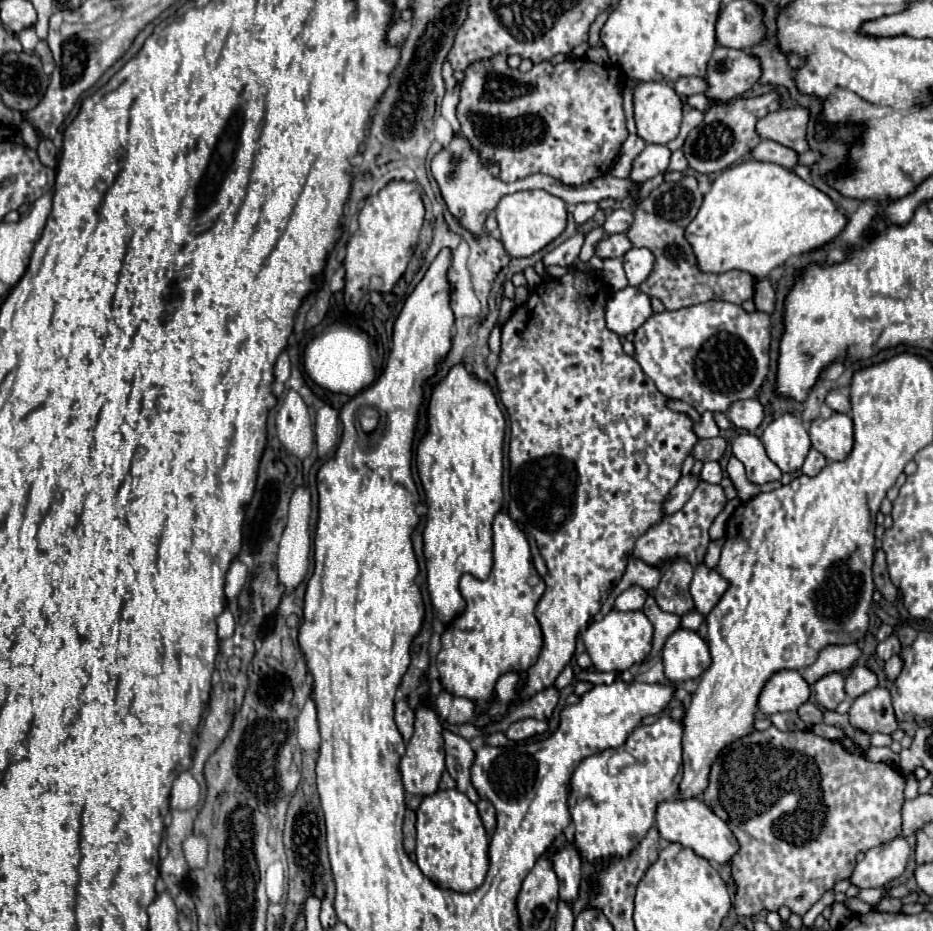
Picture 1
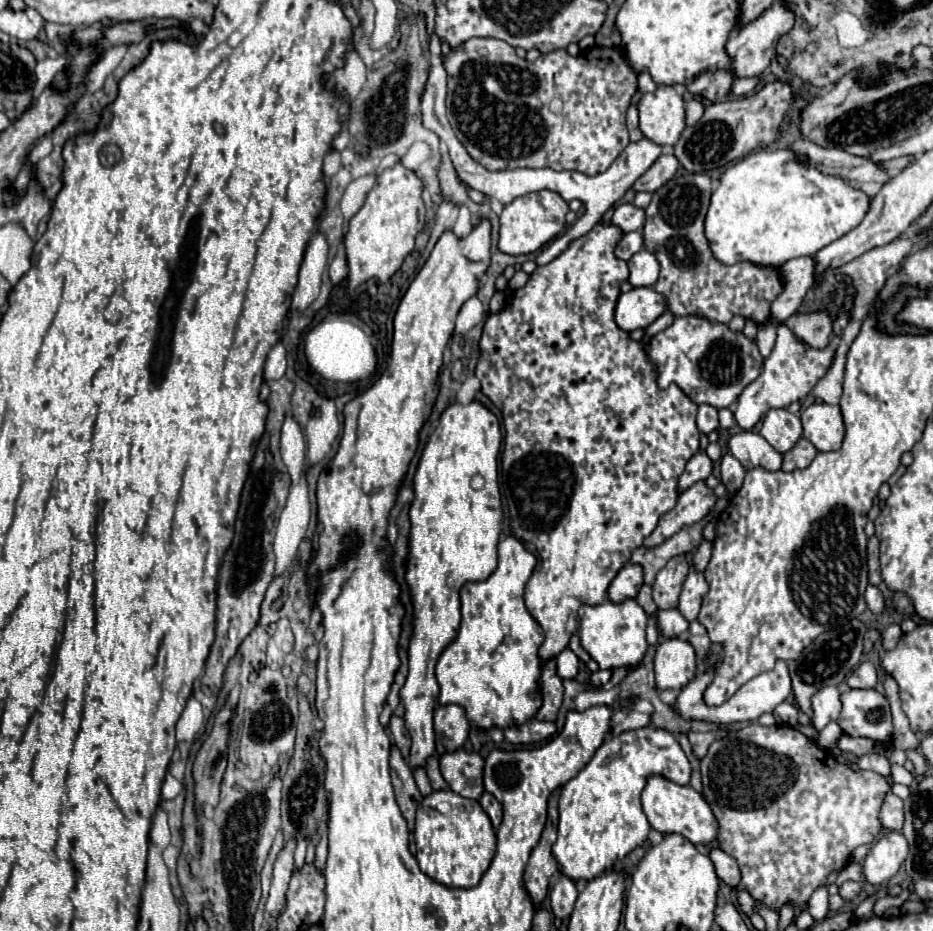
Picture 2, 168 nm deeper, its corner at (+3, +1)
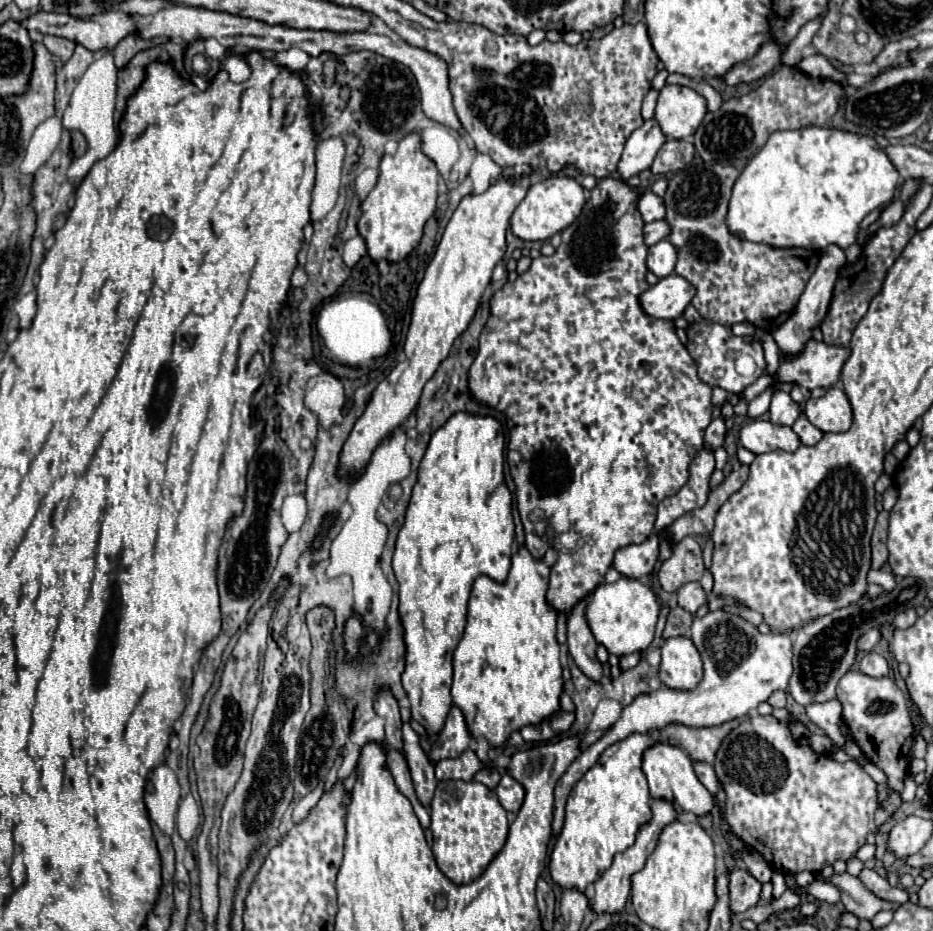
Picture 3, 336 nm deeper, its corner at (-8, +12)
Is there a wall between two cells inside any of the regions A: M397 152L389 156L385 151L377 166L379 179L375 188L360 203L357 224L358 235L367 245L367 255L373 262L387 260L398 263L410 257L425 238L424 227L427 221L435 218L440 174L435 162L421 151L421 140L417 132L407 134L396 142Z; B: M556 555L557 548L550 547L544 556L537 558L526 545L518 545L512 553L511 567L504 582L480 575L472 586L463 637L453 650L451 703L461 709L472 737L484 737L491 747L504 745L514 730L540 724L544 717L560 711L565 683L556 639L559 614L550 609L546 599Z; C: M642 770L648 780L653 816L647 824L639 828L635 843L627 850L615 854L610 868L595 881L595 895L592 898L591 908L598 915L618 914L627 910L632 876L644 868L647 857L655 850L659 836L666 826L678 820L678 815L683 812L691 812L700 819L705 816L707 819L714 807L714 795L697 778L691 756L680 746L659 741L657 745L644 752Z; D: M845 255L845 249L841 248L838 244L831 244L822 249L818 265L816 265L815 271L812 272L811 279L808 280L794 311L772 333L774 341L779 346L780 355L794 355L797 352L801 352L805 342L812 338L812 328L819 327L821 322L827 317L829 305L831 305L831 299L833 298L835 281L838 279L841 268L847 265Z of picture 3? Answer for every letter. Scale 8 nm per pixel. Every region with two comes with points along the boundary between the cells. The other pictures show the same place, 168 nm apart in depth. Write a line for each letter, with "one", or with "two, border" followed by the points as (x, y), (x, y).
A: one
B: one
C: two, border (652, 799), (665, 799), (677, 815)
D: one

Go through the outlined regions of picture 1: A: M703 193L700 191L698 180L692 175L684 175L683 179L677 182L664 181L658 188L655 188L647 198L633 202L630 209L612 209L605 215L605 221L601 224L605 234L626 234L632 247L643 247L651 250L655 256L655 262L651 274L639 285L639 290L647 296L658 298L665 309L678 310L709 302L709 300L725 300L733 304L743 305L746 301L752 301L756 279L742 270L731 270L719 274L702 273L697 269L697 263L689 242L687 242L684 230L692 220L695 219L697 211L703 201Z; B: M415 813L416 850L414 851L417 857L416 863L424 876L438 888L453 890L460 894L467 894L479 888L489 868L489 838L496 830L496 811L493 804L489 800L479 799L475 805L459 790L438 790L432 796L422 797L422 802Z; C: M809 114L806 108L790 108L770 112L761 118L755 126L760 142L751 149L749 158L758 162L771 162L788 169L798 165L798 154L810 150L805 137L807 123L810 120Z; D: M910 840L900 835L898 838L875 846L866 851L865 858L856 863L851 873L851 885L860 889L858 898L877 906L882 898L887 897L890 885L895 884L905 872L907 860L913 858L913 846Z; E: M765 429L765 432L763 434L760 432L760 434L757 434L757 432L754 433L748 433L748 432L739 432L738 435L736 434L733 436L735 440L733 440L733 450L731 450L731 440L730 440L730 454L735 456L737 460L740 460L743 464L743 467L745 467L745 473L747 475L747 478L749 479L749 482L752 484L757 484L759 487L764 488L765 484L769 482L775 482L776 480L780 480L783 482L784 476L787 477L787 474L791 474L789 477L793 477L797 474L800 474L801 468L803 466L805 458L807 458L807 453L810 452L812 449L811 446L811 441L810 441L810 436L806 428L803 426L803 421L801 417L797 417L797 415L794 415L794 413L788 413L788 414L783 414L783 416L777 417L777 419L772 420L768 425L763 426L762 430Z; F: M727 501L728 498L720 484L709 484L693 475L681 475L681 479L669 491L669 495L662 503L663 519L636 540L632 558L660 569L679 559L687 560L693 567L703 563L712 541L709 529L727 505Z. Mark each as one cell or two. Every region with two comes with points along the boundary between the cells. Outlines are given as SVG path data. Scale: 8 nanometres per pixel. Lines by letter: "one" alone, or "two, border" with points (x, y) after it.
A: two, border (629, 209), (632, 211), (633, 218), (626, 233)
B: two, border (476, 805), (478, 816), (488, 838)
C: two, border (760, 139), (773, 139), (787, 147), (793, 148), (798, 153)
D: two, border (889, 886), (874, 887), (860, 889)
E: two, border (759, 434), (758, 436), (765, 452), (779, 468), (783, 476)
F: two, border (699, 480), (682, 507), (669, 515), (664, 515)

